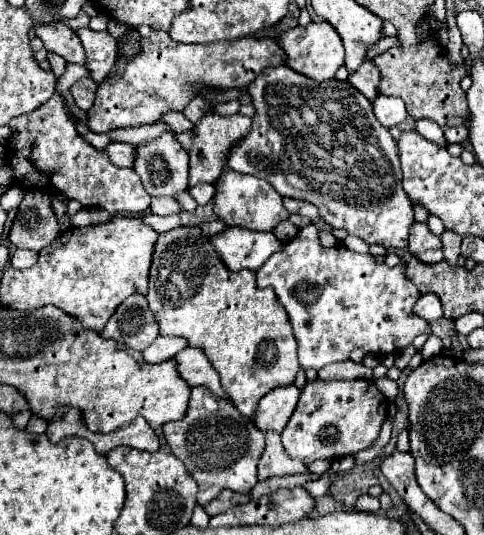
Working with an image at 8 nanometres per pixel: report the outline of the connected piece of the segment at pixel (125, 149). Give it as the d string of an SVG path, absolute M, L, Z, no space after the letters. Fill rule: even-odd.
M110 143L106 149L106 155L110 157L110 161L114 165L120 167L134 167L134 159L136 159L136 145L130 143Z

